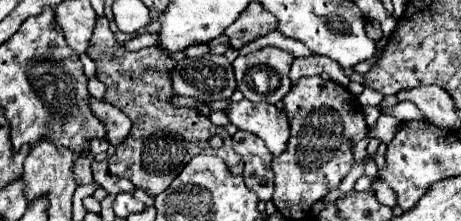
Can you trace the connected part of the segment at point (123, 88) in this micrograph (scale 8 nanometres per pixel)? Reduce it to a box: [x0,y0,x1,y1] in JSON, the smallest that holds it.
[88,16,242,196]

